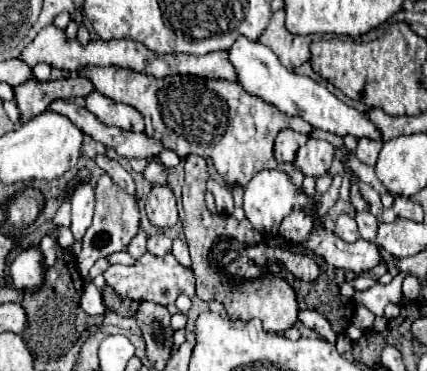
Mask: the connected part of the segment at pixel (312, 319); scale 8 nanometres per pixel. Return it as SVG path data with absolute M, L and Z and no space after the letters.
M307 309L307 311L299 311L299 321L301 321L305 327L317 331L317 333L319 333L323 339L327 339L329 343L335 343L337 335L333 333L329 321L327 321L323 315L319 315L317 311L311 311L311 309Z

